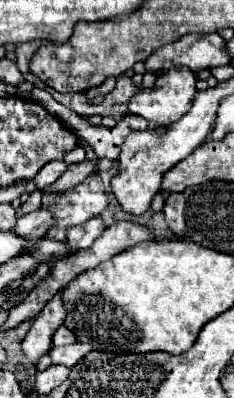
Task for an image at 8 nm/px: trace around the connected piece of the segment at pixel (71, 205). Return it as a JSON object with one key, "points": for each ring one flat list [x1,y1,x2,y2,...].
{"points":[[89,175,75,189,69,189,61,195,59,193,43,195,43,207,51,209,55,217,55,225,53,229,49,229,47,237,65,241,67,227,97,217,107,207,107,197,109,193,105,191,105,185,99,175]]}

